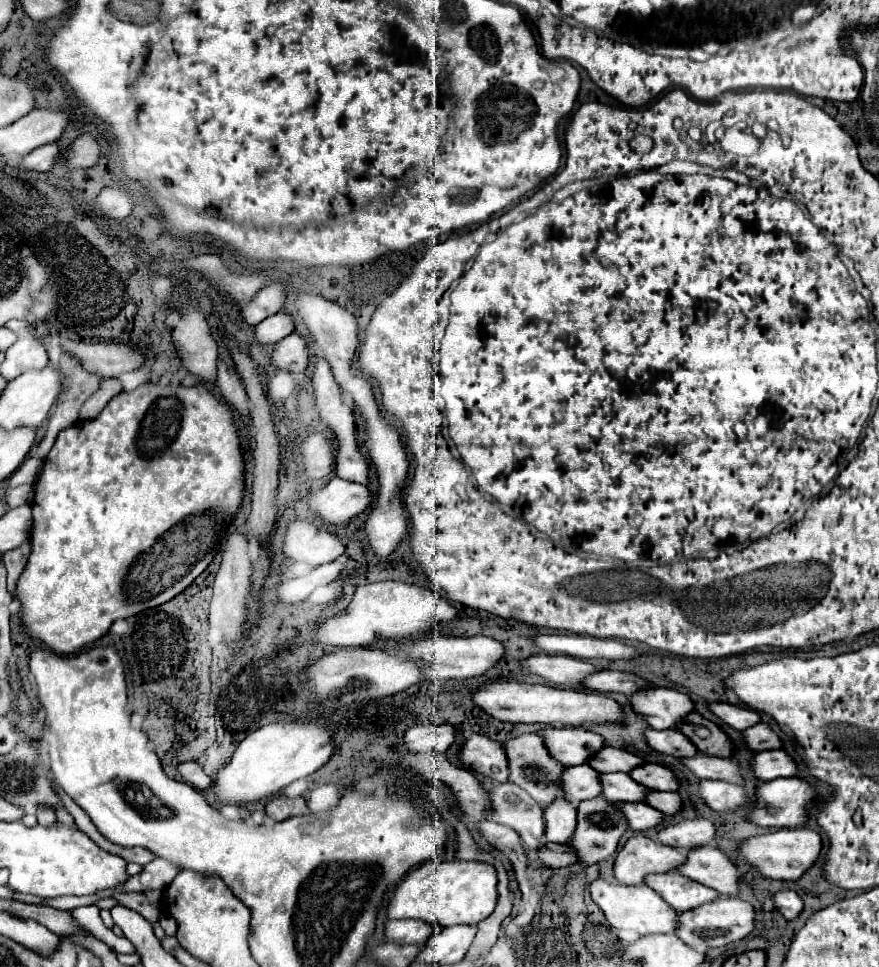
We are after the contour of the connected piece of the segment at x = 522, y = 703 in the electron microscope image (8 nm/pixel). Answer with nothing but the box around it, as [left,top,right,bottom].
[473,683,625,727]

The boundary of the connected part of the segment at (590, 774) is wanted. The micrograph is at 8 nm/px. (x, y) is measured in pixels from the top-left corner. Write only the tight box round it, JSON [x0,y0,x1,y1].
[561,763,601,801]

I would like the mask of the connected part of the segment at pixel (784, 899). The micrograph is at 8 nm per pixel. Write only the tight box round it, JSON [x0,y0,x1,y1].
[775,891,803,921]

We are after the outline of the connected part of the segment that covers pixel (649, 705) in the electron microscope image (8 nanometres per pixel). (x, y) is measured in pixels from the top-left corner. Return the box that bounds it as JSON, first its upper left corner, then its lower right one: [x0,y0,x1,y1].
[629,687,695,729]

